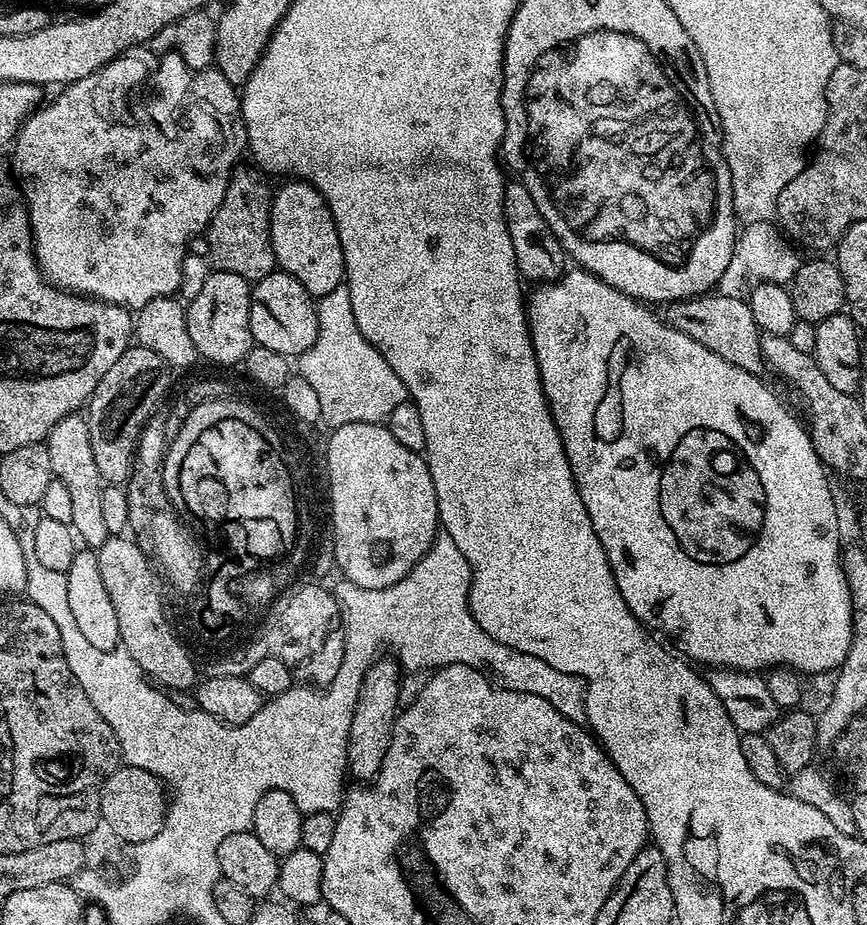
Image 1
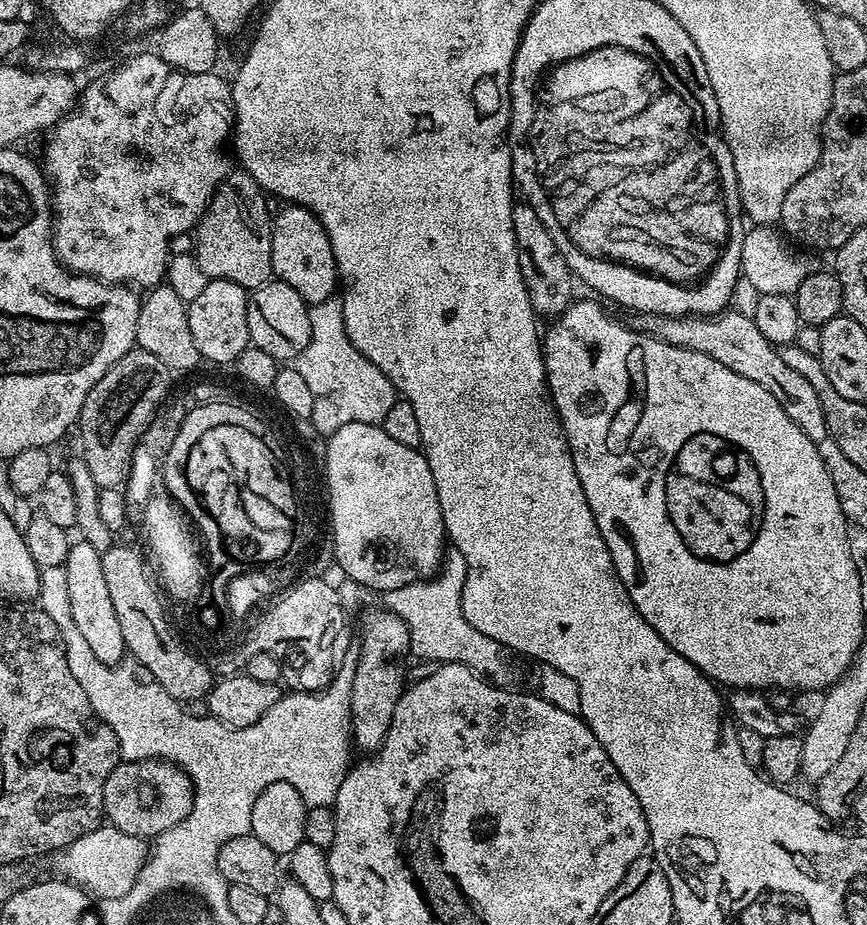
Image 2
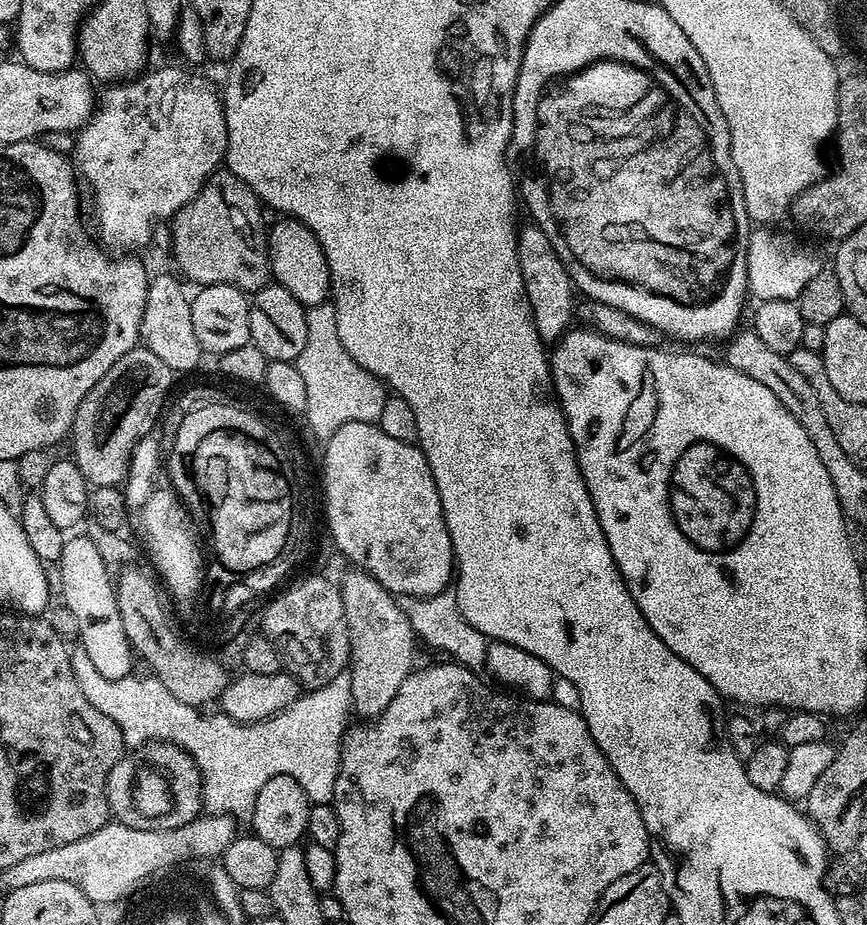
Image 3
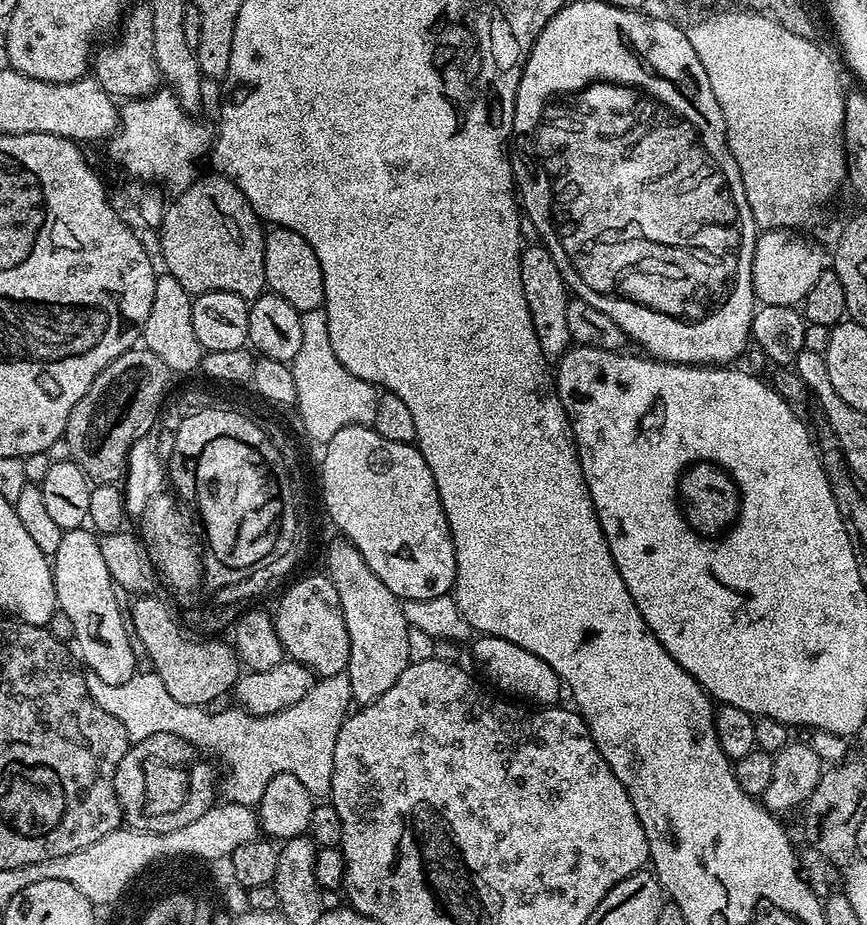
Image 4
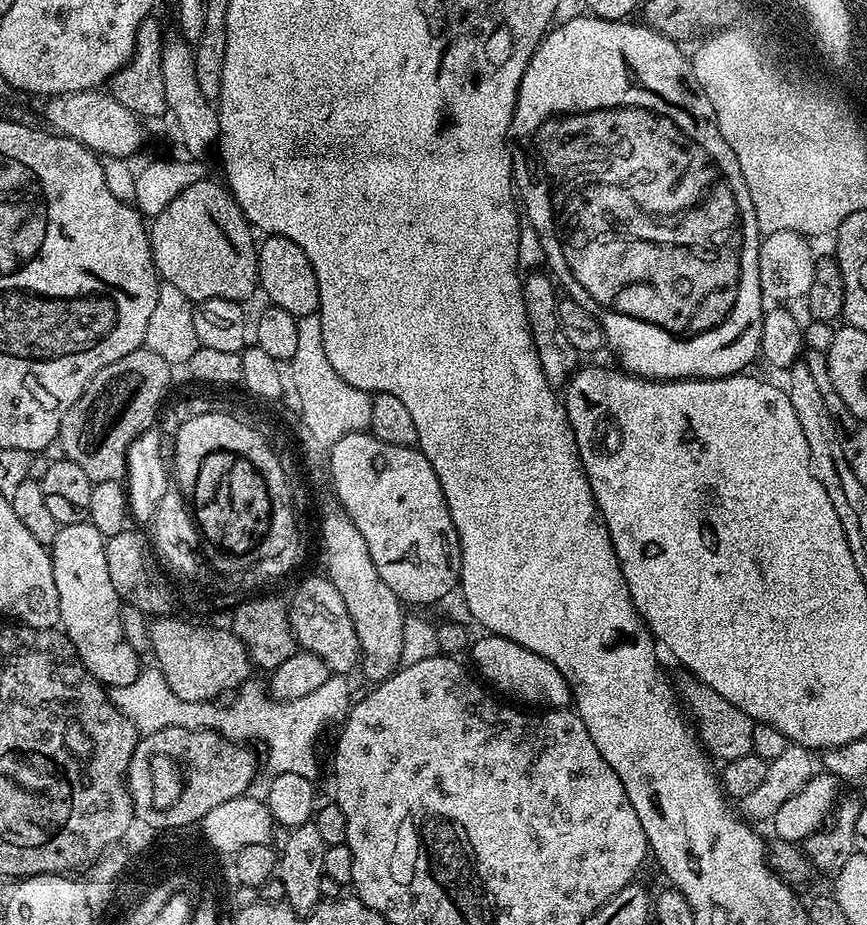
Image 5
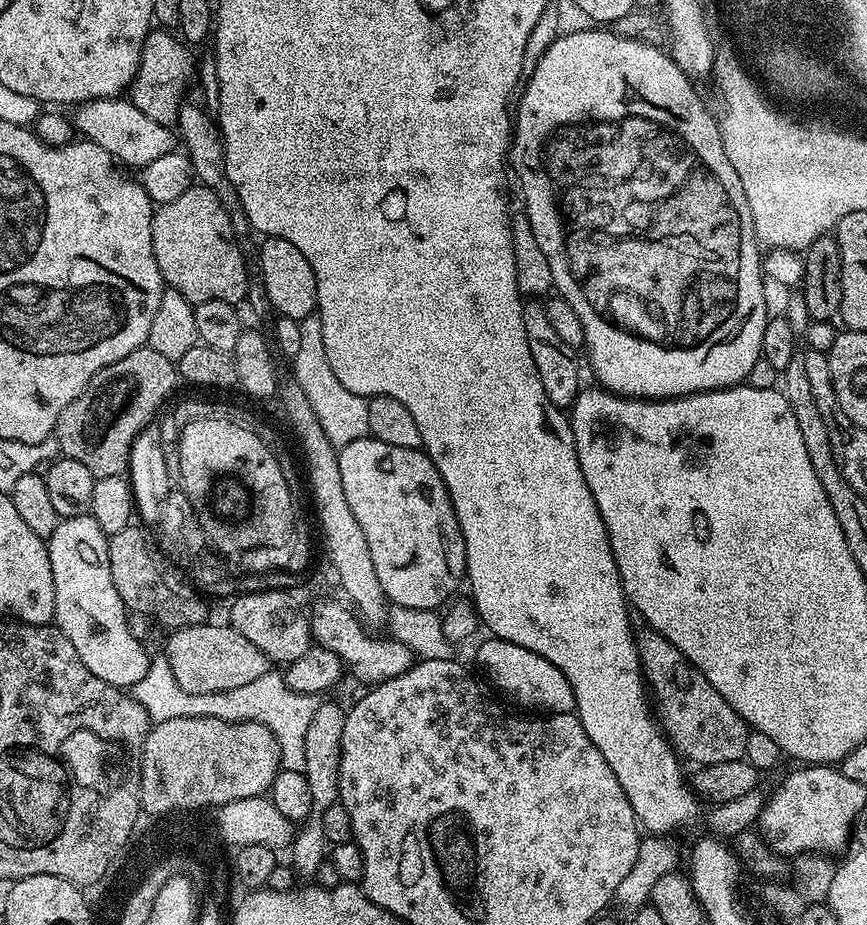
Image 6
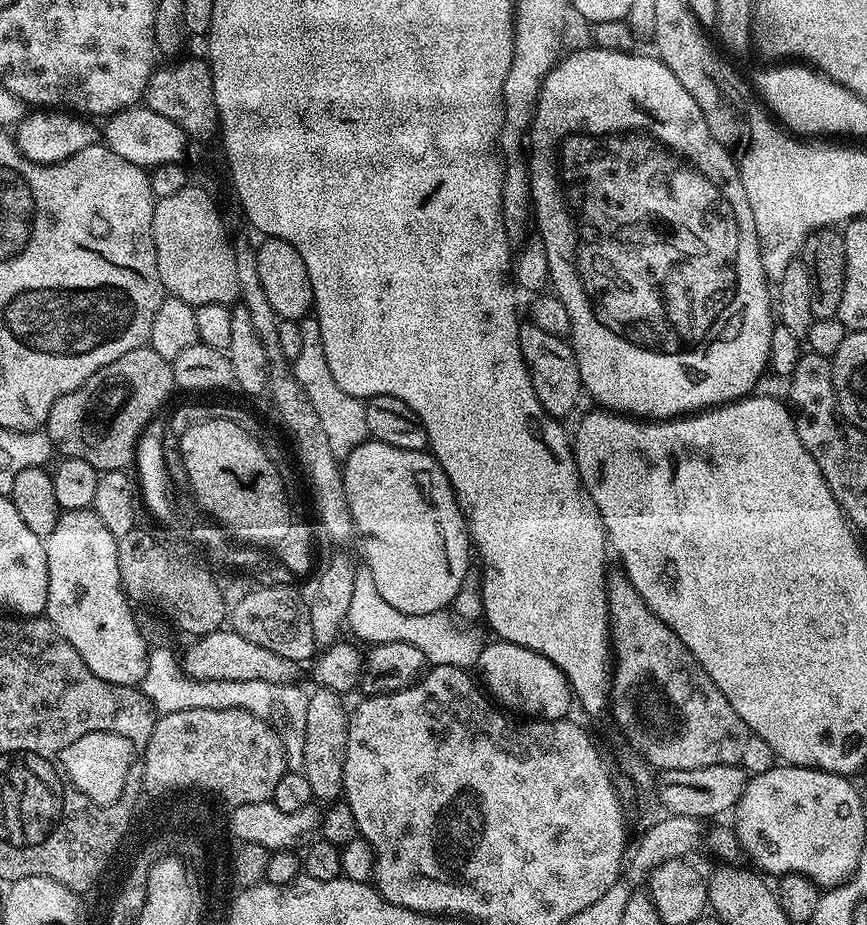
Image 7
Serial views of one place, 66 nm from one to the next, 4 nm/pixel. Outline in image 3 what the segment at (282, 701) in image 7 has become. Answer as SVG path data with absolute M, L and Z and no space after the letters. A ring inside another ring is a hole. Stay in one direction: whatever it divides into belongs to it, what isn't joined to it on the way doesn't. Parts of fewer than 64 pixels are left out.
M81 647L72 652L72 669L90 706L102 710L102 714L106 714L106 718L110 718L110 722L114 722L114 726L122 730L125 749L163 742L177 744L182 751L190 754L190 758L194 758L200 771L202 804L213 816L230 816L240 822L247 821L254 810L258 790L262 790L262 786L266 786L266 782L270 782L270 778L278 774L286 774L299 782L312 804L329 803L334 795L334 782L340 769L340 743L350 727L348 715L351 717L354 712L347 671L340 672L338 678L326 682L326 686L305 691L294 703L286 706L286 710L268 720L257 724L240 724L223 714L203 716L199 707L178 702L178 698L174 698L174 694L170 694L170 690L166 690L166 686L162 686L162 682L151 674L133 674L117 680L102 678L102 674L94 670L94 662L86 658L86 650Z

